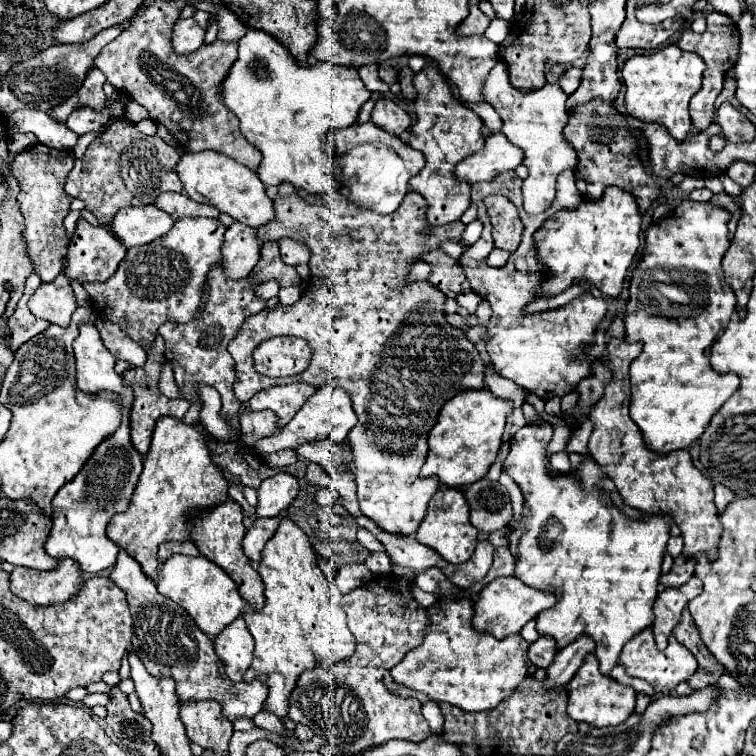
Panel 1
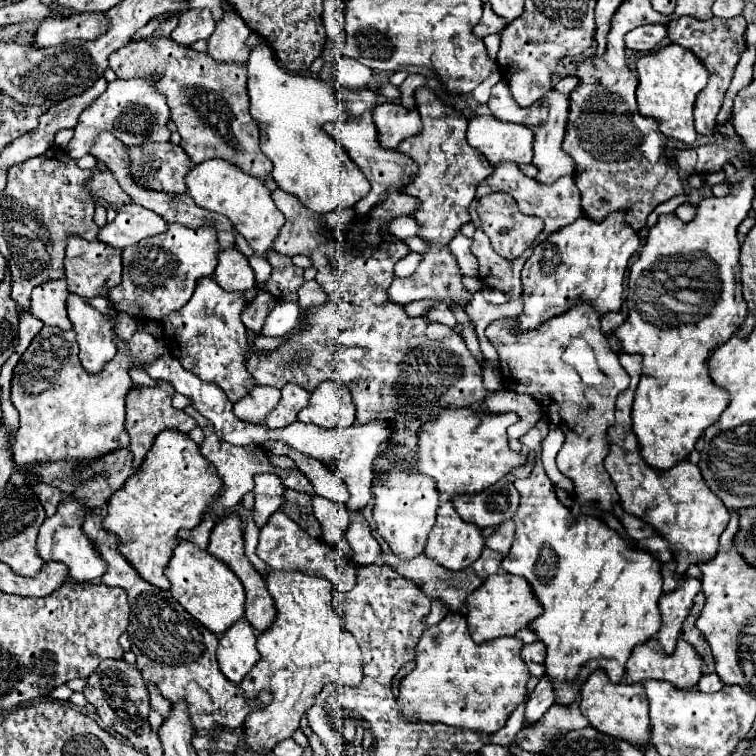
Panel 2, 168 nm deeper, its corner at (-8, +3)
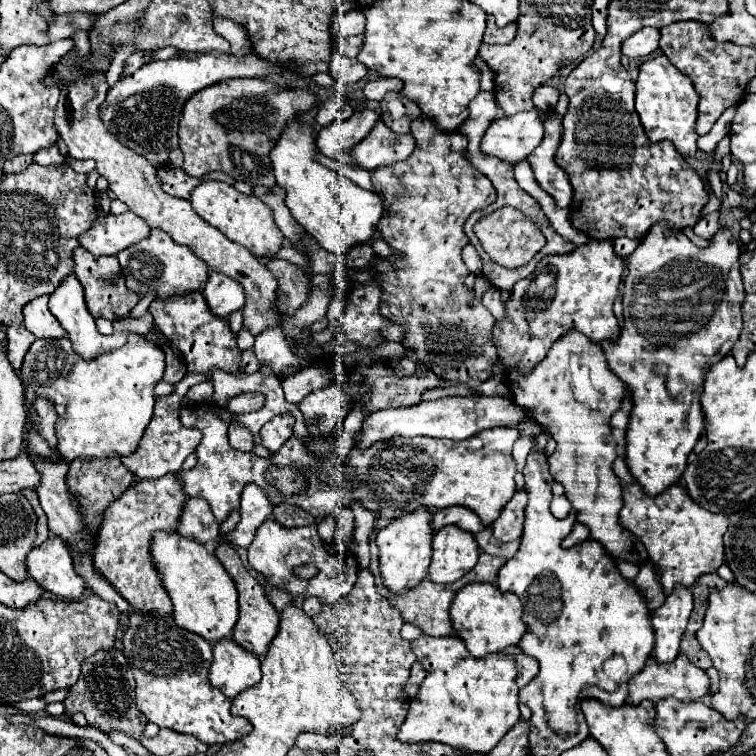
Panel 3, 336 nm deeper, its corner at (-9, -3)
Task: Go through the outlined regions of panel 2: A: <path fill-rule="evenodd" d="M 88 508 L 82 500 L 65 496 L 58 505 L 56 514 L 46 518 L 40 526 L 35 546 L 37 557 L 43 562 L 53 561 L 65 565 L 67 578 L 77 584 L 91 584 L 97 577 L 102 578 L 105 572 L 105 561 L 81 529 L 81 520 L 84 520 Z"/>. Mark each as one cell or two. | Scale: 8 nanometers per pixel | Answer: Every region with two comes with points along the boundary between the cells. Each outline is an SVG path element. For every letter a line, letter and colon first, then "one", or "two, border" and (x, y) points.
A: one

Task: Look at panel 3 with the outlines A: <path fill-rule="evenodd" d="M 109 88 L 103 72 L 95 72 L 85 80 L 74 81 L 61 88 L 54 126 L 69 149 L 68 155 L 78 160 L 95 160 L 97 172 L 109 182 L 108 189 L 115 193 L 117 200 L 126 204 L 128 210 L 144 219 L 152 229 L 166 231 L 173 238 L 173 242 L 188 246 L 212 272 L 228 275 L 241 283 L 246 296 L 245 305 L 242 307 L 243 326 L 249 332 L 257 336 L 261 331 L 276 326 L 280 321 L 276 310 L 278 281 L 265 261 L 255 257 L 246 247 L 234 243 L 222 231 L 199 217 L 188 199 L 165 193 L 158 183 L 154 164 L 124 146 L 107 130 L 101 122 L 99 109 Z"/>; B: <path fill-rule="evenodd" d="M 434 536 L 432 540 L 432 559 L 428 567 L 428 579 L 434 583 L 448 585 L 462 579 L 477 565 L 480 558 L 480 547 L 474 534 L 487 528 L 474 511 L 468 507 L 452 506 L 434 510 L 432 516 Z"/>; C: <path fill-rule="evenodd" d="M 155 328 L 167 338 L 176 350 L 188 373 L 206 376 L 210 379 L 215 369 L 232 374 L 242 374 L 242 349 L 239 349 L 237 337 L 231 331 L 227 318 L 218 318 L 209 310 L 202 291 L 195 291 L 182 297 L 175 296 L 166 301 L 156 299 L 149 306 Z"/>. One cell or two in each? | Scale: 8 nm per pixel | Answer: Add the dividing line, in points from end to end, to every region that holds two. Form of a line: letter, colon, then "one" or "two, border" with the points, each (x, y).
A: one
B: two, border (434, 532), (443, 526), (455, 525), (473, 534)
C: one

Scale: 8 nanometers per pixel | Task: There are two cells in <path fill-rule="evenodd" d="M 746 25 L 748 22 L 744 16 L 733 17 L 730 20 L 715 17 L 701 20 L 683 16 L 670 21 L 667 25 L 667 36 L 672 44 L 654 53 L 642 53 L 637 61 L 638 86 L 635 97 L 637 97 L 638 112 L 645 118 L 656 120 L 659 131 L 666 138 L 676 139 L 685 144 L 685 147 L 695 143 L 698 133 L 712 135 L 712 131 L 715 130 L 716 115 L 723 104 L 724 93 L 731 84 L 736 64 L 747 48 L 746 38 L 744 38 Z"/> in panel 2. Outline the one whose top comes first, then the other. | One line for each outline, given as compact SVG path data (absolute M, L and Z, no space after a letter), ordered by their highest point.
M683 16L668 23L668 39L672 44L680 45L684 49L692 51L701 65L707 69L709 78L707 85L696 96L693 110L694 127L696 134L712 135L715 129L716 115L720 112L723 104L724 93L726 93L734 76L736 64L741 55L746 51L747 43L744 38L746 31L746 21L744 16L721 20L721 18L711 18L709 20L696 19L695 17Z
M670 44L654 53L642 53L637 61L638 86L635 91L638 112L657 121L659 131L666 138L676 139L690 147L696 141L693 110L696 96L707 85L709 73L693 56L692 51Z

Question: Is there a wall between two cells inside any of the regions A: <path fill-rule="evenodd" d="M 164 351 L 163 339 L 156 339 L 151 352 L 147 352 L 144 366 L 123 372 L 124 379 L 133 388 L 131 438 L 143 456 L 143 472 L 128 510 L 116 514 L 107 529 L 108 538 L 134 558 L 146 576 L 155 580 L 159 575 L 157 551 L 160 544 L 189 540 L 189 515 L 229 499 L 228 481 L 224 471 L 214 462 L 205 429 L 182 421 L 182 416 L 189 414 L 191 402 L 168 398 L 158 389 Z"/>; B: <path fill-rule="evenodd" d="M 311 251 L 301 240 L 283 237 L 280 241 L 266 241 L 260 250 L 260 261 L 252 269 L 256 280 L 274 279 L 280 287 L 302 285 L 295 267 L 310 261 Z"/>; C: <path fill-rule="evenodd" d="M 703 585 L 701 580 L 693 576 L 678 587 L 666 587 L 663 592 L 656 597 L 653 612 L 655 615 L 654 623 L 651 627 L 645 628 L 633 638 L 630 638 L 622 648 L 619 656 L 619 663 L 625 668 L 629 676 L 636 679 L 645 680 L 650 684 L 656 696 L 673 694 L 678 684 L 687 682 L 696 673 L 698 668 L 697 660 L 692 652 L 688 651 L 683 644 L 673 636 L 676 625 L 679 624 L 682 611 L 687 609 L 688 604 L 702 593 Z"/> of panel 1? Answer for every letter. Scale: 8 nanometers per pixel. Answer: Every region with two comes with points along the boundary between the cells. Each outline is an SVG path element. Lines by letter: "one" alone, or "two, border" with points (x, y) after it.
A: two, border (181, 419), (172, 415), (164, 415), (155, 422), (149, 448), (144, 457)
B: two, border (277, 241), (281, 259), (294, 267)
C: two, border (651, 627), (655, 645), (660, 650), (666, 647), (668, 637), (672, 635)

